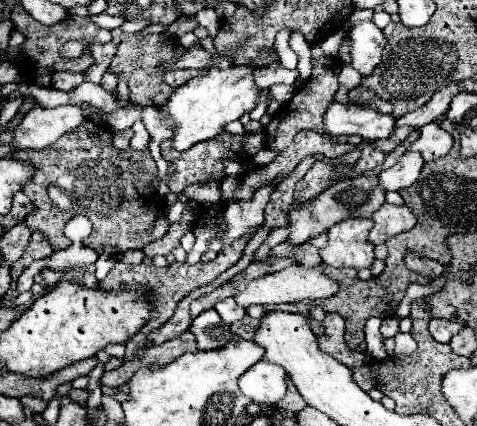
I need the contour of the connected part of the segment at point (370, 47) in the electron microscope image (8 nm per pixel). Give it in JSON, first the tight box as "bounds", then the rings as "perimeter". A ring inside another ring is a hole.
{"bounds":[350,21,386,77],"perimeter":[[[362,21],[360,25],[350,29],[350,43],[352,67],[362,77],[368,77],[382,59],[382,51],[386,45],[384,33],[372,21]]]}

